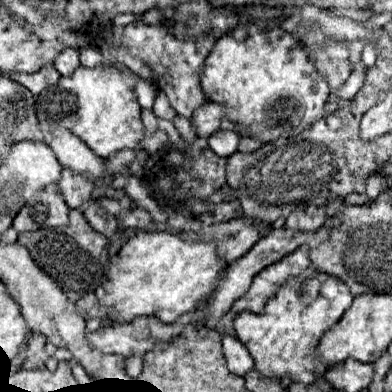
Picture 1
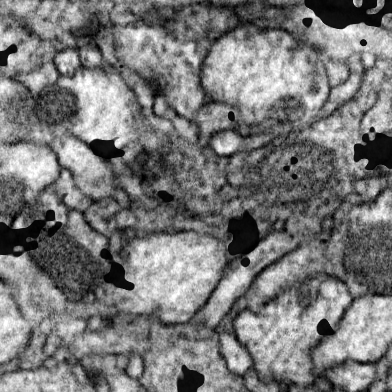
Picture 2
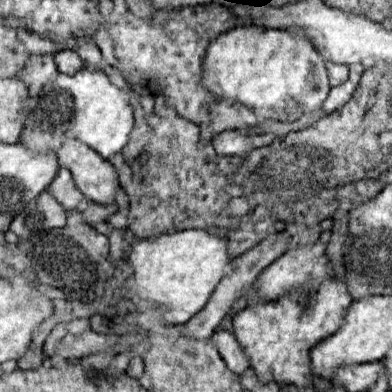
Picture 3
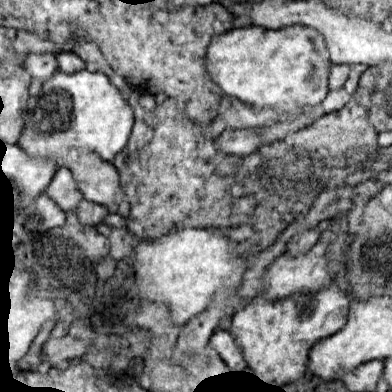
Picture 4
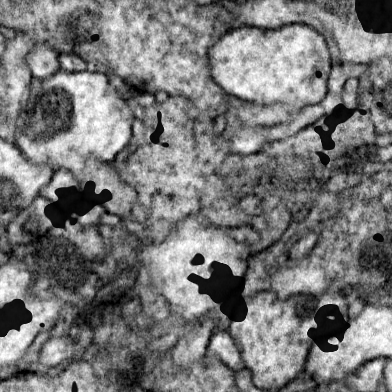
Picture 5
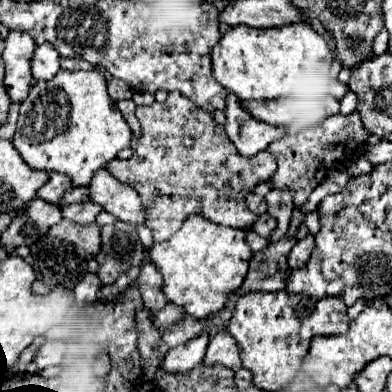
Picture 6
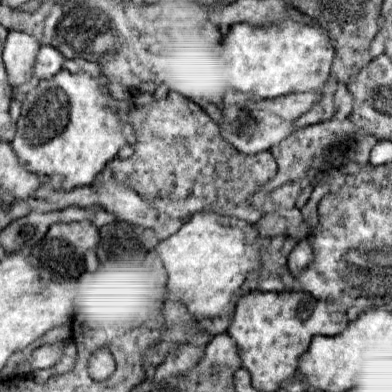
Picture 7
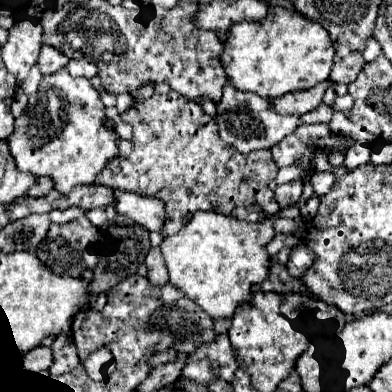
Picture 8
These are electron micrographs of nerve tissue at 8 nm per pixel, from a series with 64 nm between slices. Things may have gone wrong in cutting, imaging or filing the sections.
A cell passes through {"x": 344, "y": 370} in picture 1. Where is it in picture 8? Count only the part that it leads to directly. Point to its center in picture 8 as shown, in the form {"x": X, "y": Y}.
{"x": 387, "y": 382}

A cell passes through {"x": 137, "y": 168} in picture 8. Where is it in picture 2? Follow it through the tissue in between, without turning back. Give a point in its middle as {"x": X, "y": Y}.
{"x": 179, "y": 178}

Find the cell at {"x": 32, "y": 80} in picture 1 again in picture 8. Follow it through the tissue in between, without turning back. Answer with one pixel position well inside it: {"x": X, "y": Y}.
{"x": 52, "y": 60}

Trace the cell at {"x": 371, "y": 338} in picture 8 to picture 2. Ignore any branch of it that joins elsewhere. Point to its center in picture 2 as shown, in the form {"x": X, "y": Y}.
{"x": 369, "y": 325}

